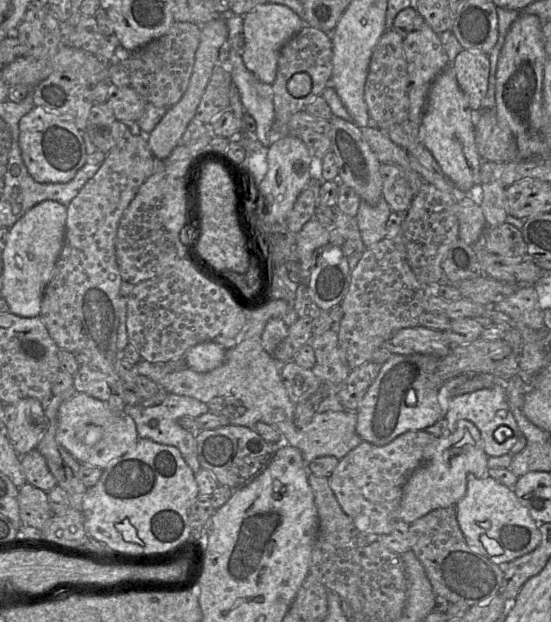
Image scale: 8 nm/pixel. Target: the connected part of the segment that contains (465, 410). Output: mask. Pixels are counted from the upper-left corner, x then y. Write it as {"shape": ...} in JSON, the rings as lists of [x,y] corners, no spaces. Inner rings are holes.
{"shape":[[[465,374],[452,378],[445,382],[439,389],[438,399],[445,412],[445,421],[447,422],[446,431],[453,433],[459,421],[467,420],[472,422],[480,432],[483,449],[488,457],[499,457],[510,453],[510,450],[520,435],[519,428],[515,418],[506,400],[505,390],[501,385],[494,385],[471,393],[454,395],[457,387],[463,384],[471,375]],[[499,427],[508,427],[512,431],[512,436],[504,443],[497,443],[494,439],[494,432]]]}

